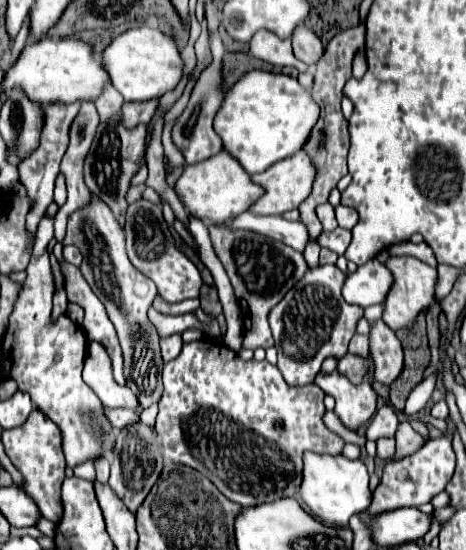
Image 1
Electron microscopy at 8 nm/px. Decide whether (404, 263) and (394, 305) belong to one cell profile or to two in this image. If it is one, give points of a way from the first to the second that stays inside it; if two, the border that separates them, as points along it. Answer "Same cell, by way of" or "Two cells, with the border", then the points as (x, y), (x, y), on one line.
Same cell, by way of (402, 283)

